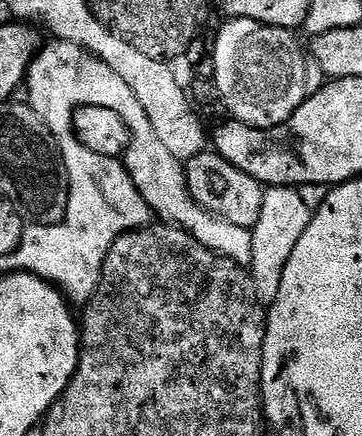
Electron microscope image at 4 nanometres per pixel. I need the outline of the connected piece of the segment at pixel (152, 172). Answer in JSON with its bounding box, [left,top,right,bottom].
[26,40,252,265]

